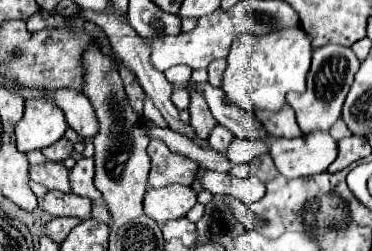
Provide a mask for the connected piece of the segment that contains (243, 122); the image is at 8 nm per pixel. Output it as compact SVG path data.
M189 81L185 85L185 91L197 91L203 95L203 99L207 101L213 117L217 119L217 123L221 123L223 127L227 127L235 137L243 137L243 139L255 139L257 137L257 127L259 121L255 119L255 115L245 113L243 109L231 105L225 97L225 91L219 87L213 87L211 83L195 83Z

